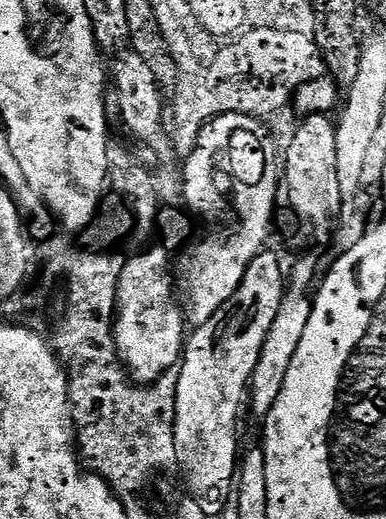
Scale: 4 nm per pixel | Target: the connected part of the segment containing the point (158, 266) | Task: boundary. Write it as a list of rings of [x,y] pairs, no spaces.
[[[155,247],[152,251],[147,251],[144,255],[135,255],[129,258],[123,264],[123,271],[119,275],[119,306],[117,308],[117,320],[115,323],[115,344],[119,350],[119,357],[128,367],[129,374],[134,382],[140,385],[154,385],[158,383],[161,376],[174,372],[180,366],[181,360],[184,358],[185,346],[183,342],[187,339],[188,320],[185,318],[184,308],[179,308],[179,299],[175,296],[175,279],[170,275],[171,271],[171,255],[163,247]]]

